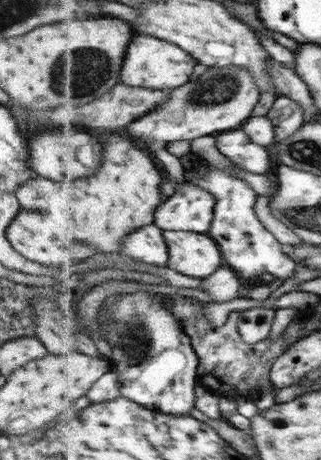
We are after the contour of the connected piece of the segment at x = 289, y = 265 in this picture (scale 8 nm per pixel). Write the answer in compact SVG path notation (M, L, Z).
M197 161L195 167L189 171L197 171L197 173L195 175L187 173L186 177L195 179L193 183L203 185L203 189L214 193L218 199L209 236L218 242L226 265L245 279L261 277L263 273L276 275L279 281L293 279L293 275L298 271L298 263L287 253L286 245L275 238L275 235L259 219L255 211L259 195L250 185L247 185L247 181L238 176L240 173L237 173L245 169L231 161L228 170L215 169L206 162Z

